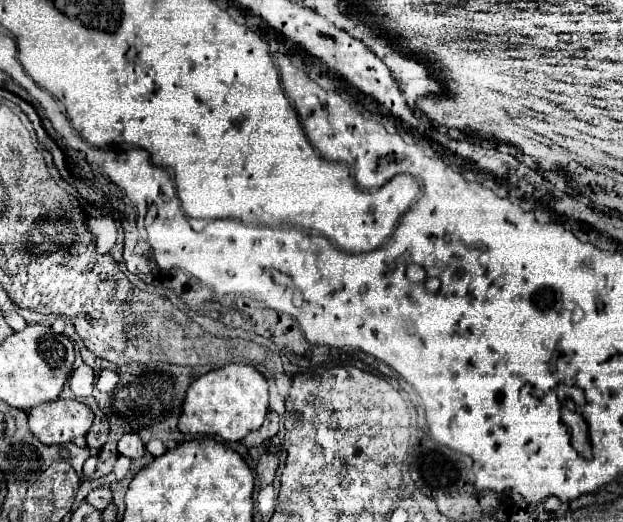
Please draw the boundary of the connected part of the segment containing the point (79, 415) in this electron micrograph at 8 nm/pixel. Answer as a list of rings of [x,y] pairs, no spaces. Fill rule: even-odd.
[[[56,399],[34,407],[28,413],[28,421],[30,431],[44,445],[62,445],[86,435],[92,427],[94,413],[76,399]]]

